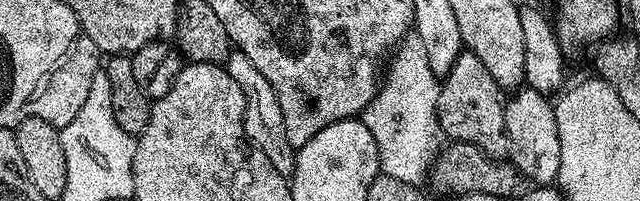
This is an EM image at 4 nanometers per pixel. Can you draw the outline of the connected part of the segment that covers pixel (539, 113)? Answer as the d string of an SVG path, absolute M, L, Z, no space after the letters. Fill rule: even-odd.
M525 85L517 88L511 95L514 96L507 98L504 103L504 129L508 133L510 146L509 162L514 164L523 180L531 179L530 183L534 185L553 184L560 173L560 133L556 133L554 103L536 89Z

